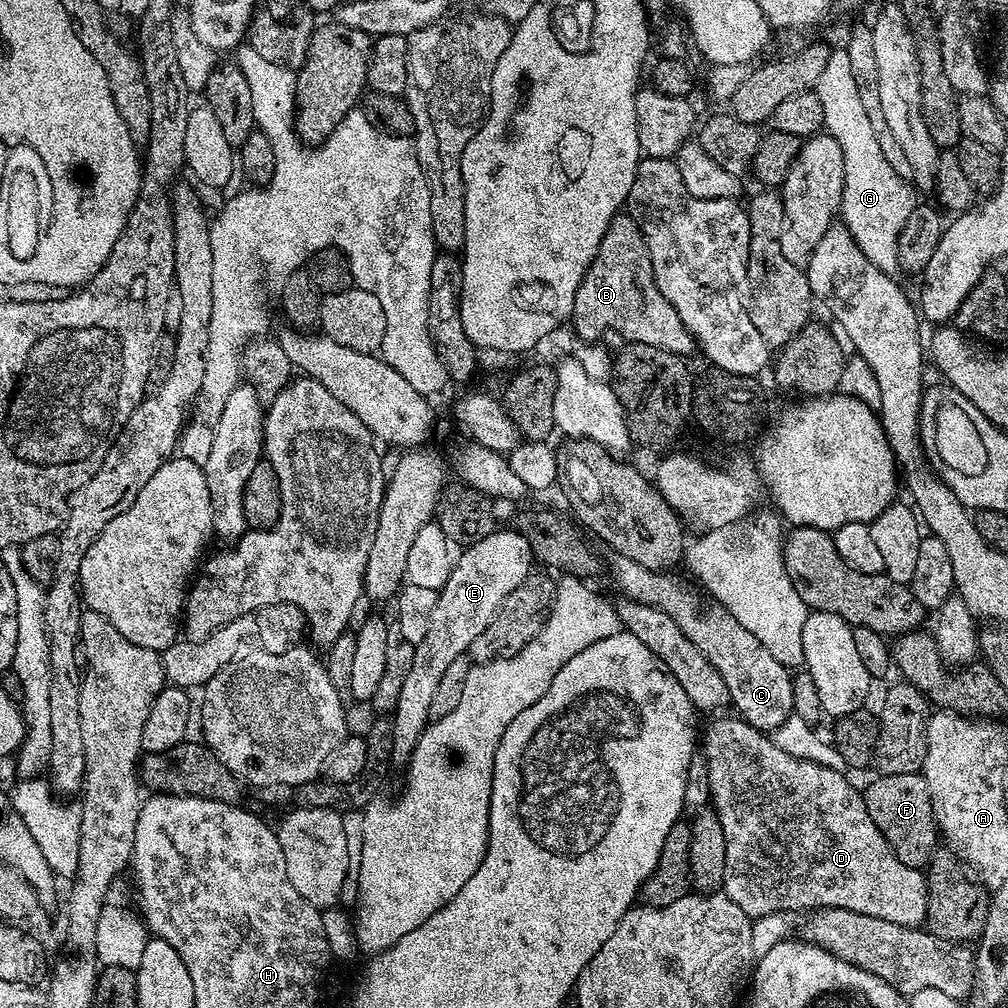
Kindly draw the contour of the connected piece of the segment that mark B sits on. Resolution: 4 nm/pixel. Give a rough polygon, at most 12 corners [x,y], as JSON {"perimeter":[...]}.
{"perimeter":[[636,221],[610,222],[574,294],[579,339],[688,358]]}

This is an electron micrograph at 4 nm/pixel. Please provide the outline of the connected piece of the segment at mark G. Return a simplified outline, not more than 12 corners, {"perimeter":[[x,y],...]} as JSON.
{"perimeter":[[847,50],[814,91],[842,146],[842,222],[878,270],[899,269],[913,185],[882,158]]}

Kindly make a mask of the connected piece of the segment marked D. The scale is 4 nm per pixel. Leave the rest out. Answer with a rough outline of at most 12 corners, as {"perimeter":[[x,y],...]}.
{"perimeter":[[739,715],[702,732],[747,916],[914,928],[928,882],[838,769]]}

